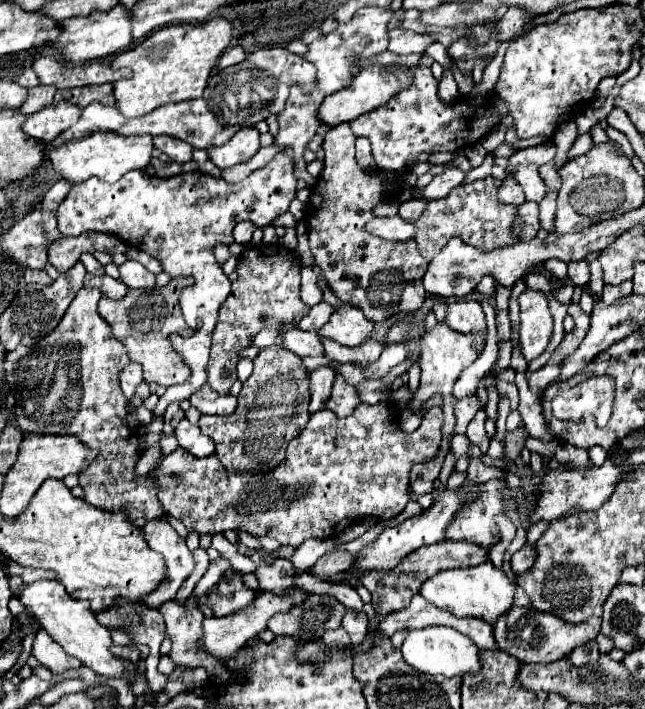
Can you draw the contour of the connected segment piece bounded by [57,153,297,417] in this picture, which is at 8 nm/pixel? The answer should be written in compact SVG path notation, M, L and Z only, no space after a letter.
M277 153L265 167L253 171L241 183L227 183L205 175L201 171L179 173L175 177L149 177L141 171L125 173L117 183L105 183L95 177L73 185L65 201L59 205L57 221L63 235L79 235L87 231L101 231L119 237L123 243L153 255L171 277L191 275L195 283L183 289L183 319L189 327L189 335L171 335L173 349L183 357L183 363L191 369L191 377L183 385L167 387L159 397L153 417L163 417L165 409L173 401L189 399L207 381L207 361L211 347L211 333L217 323L221 305L225 303L231 281L215 261L213 249L217 245L233 243L233 227L239 221L253 221L257 227L269 225L277 215L285 213L295 199L297 179L293 175L293 159L285 153Z

